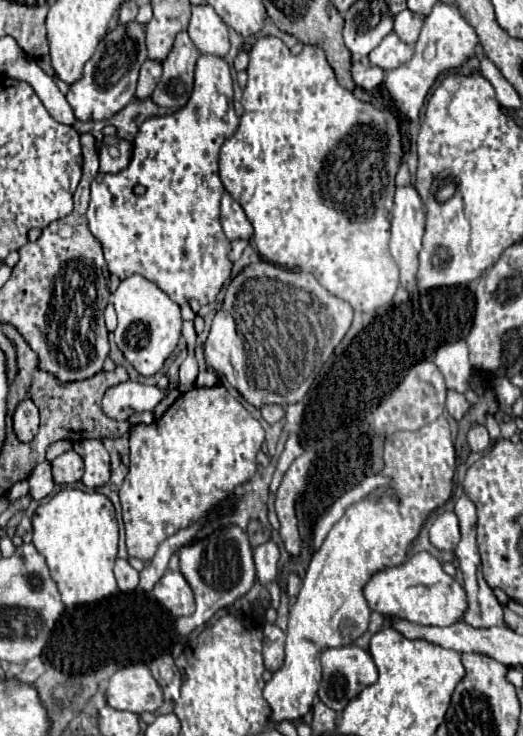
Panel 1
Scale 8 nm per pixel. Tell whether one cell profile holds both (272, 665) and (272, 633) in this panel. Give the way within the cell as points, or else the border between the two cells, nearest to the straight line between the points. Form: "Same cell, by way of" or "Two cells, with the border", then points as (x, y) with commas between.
Same cell, by way of (281, 637)

